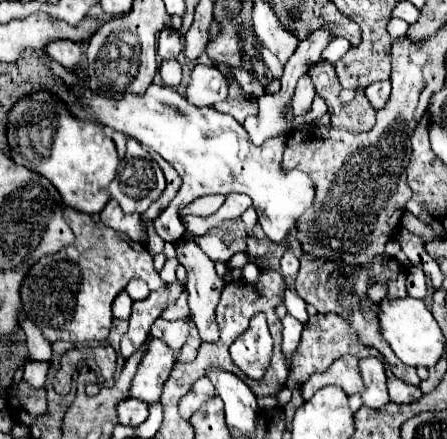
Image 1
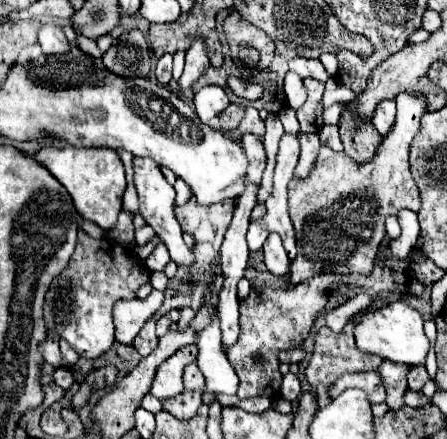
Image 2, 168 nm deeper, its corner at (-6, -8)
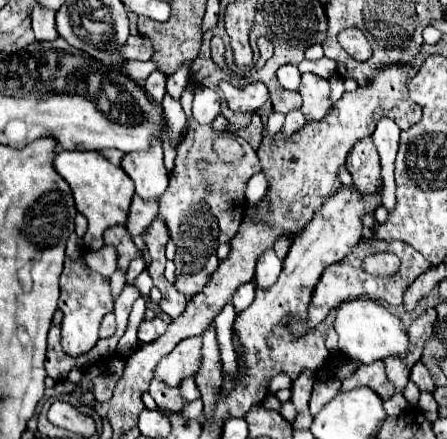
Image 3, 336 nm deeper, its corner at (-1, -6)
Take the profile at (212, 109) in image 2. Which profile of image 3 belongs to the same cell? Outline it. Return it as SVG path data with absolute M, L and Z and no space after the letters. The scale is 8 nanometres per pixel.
M198 86L192 102L192 116L200 124L212 124L212 120L220 114L220 96L218 92Z

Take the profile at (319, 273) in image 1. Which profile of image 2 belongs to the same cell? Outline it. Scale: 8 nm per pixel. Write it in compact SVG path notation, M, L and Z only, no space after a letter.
M411 368L407 374L407 380L409 380L409 390L419 392L423 388L423 384L429 380L429 374L425 368Z

